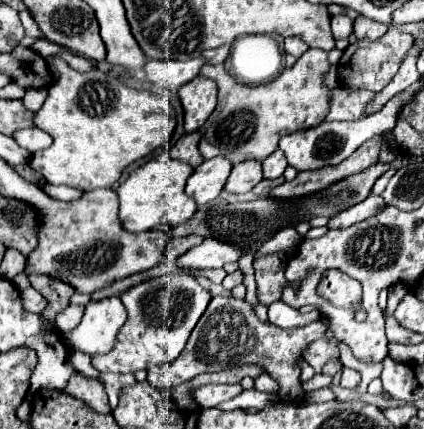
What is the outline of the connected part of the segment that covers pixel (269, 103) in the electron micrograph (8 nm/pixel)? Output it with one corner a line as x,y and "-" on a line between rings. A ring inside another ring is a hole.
308,48
294,66
286,68
272,82
260,86
238,84
226,72
224,64
206,64
200,74
218,84
218,106
200,128
200,154
204,158
224,156
232,164
244,160
264,160
276,152
278,140
288,132
314,128
318,122
324,122
332,100
332,92
324,78
328,70
328,54
320,48

